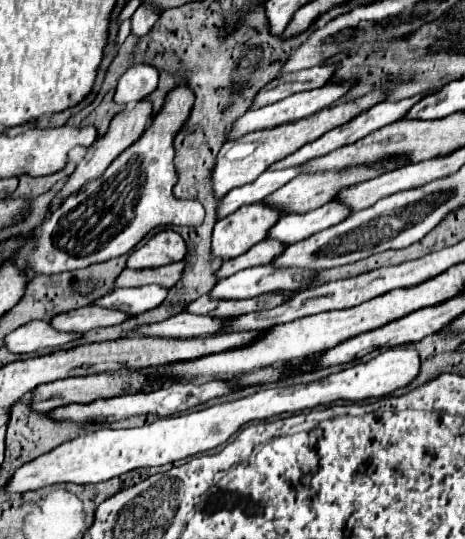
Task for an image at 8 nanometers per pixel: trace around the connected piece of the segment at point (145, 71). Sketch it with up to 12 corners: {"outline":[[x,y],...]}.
{"outline":[[134,63],[118,81],[114,101],[132,105],[158,85],[158,71]]}

